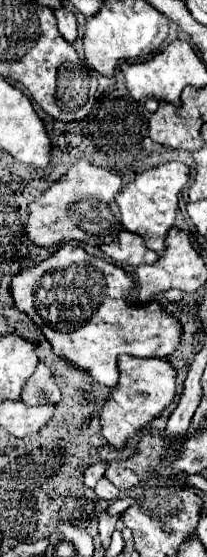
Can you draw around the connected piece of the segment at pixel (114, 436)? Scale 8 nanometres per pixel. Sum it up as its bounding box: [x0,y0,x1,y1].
[98,355,176,449]

